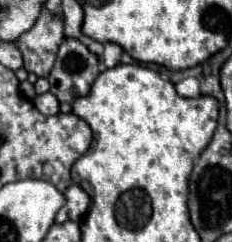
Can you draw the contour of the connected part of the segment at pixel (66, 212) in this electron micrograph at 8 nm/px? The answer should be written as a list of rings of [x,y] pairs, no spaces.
[[[72,184],[66,188],[64,192],[66,196],[66,204],[58,210],[56,214],[56,222],[62,224],[66,220],[76,220],[76,222],[82,222],[88,208],[90,208],[90,196],[78,186],[78,184]]]

